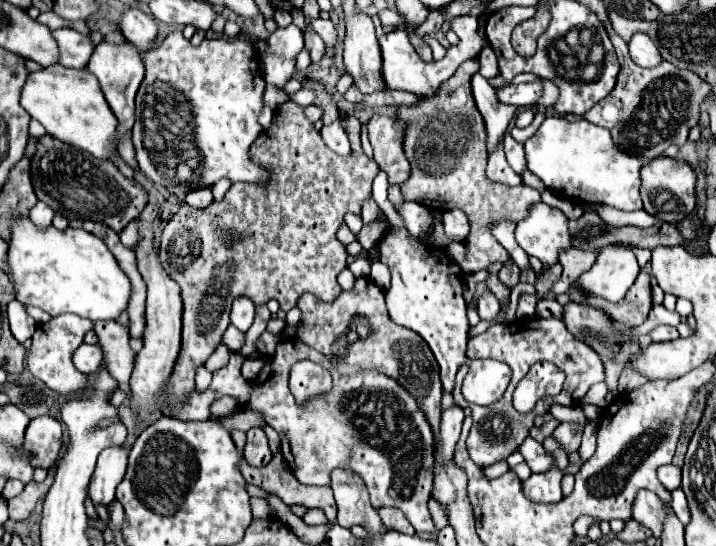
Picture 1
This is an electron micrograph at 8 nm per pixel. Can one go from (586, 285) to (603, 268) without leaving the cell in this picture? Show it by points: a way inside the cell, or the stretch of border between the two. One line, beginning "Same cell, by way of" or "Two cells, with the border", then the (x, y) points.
Same cell, by way of (594, 277)

